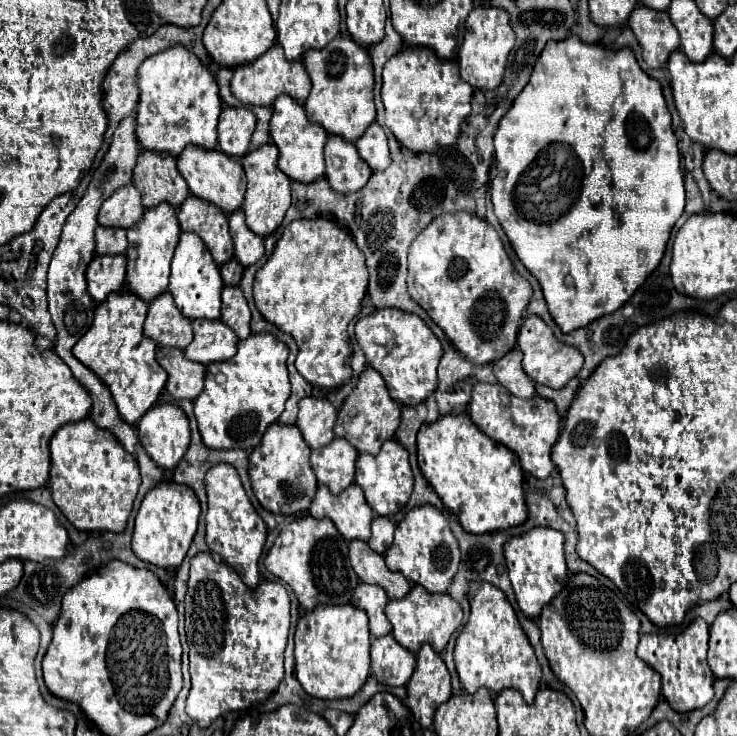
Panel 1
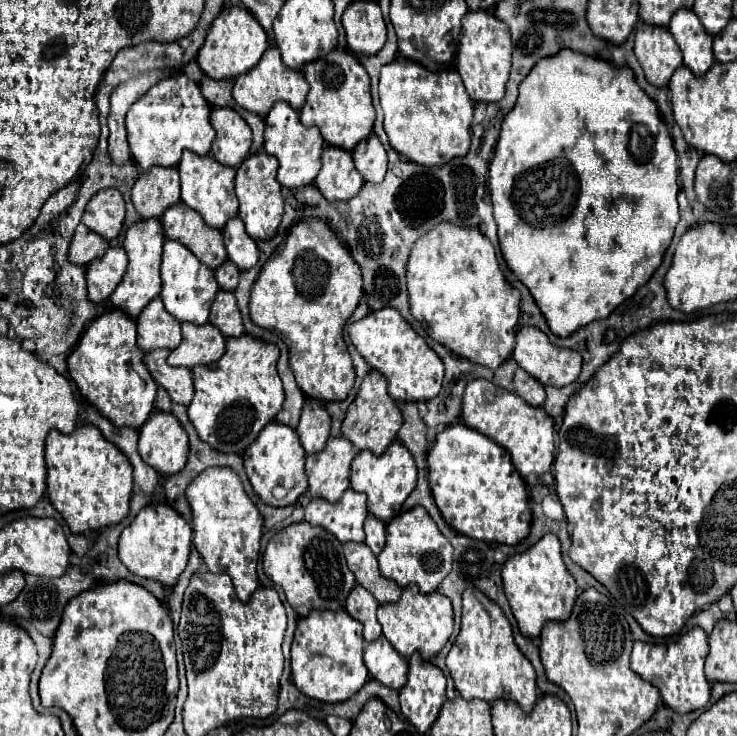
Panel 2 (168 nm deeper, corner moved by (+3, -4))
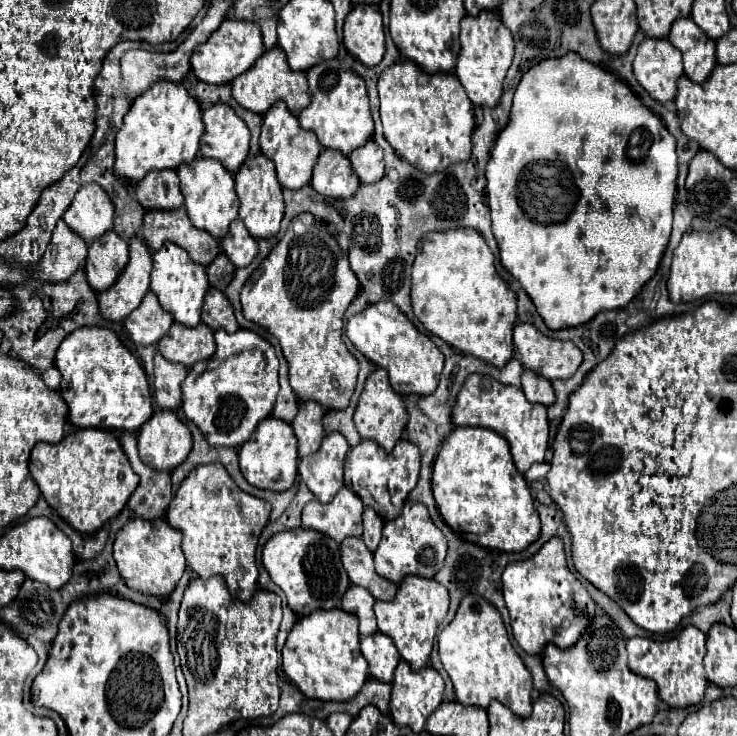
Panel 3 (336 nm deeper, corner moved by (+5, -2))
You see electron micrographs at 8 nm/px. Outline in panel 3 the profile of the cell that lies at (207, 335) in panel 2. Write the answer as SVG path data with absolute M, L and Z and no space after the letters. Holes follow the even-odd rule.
M173 322L169 332L157 342L157 352L165 360L185 364L187 368L203 358L213 356L213 350L215 350L213 332L205 324L187 328L181 326L179 322Z

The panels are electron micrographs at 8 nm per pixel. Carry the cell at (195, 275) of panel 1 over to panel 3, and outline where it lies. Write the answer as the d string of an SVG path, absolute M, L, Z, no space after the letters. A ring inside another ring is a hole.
M165 242L165 246L153 254L151 290L157 294L159 304L173 316L175 322L185 324L189 328L201 322L201 306L203 306L205 292L209 290L205 266L195 264L181 246L173 242Z

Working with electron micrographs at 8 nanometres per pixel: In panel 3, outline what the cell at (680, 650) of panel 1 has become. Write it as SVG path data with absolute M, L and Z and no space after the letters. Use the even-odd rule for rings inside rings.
M687 626L677 634L677 638L663 642L635 636L627 640L627 652L629 668L639 676L655 680L661 700L667 702L671 708L685 708L701 702L707 688L707 678L703 672L705 634L701 630L697 630L695 626Z

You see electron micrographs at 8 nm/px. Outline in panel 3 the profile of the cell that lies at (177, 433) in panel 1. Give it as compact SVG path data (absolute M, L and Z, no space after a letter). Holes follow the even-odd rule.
M157 410L137 434L139 456L153 470L171 472L191 452L191 432L173 410Z

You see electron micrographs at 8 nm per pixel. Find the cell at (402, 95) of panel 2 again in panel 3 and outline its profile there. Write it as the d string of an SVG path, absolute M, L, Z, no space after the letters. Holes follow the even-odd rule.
M403 60L381 74L379 98L385 140L419 172L443 172L451 164L467 162L471 158L471 134L475 128L473 104L465 96L455 74L427 74L411 60Z

